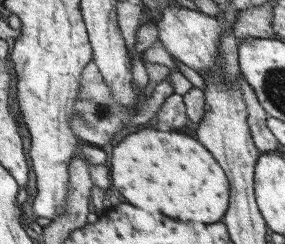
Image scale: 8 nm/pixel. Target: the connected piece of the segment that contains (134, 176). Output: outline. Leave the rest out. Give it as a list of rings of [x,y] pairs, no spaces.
[[[139,130],[135,134],[129,134],[111,152],[111,178],[113,178],[113,186],[127,198],[129,204],[149,212],[155,212],[155,208],[159,208],[161,214],[154,214],[155,220],[175,218],[183,224],[187,222],[213,224],[219,222],[227,212],[229,182],[221,166],[215,162],[209,150],[205,150],[197,140],[193,140],[187,134],[159,132],[159,130]]]

